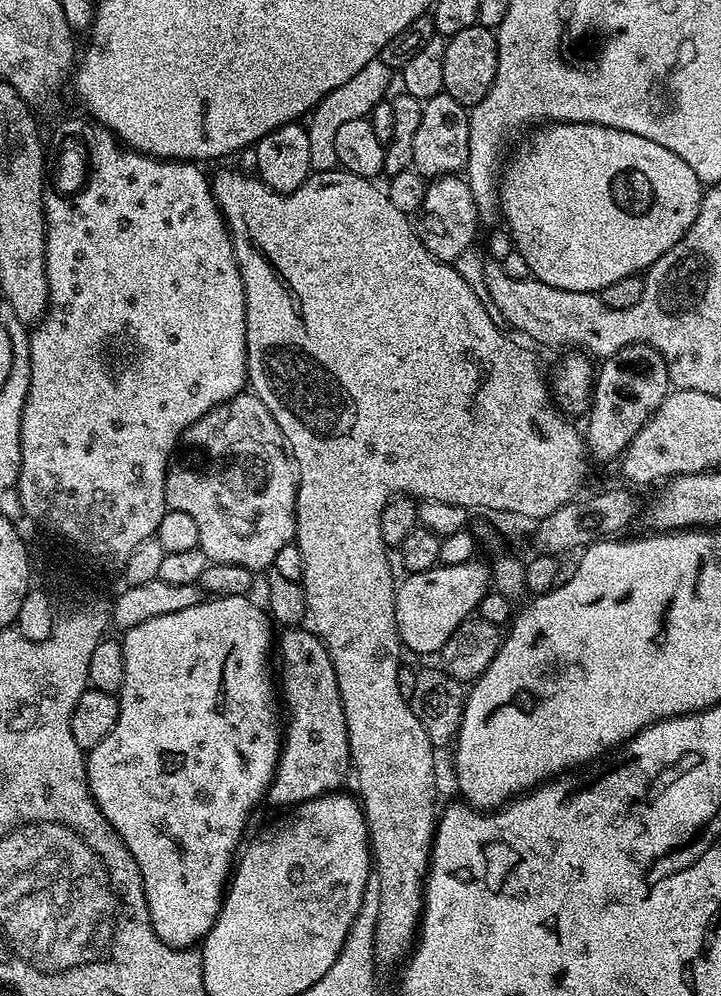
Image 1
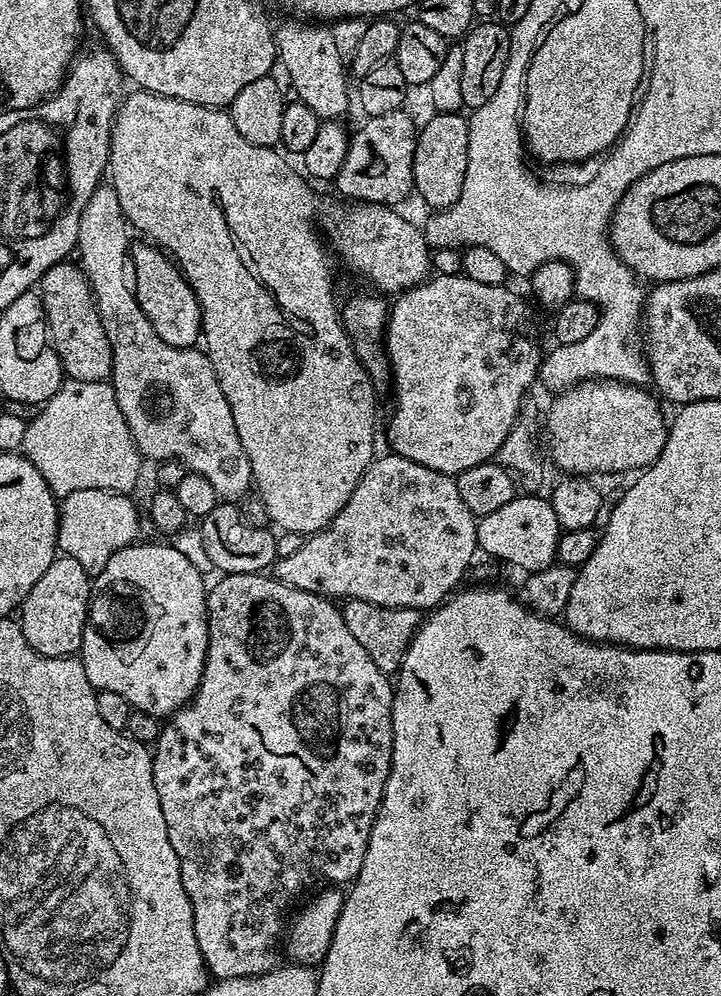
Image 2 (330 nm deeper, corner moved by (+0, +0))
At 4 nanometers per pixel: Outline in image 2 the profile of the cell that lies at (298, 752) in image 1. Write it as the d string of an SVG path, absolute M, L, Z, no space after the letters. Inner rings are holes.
M259 572L254 574L224 574L219 579L220 581L213 588L211 585L207 589L208 649L206 650L206 662L202 670L200 685L192 699L183 708L167 717L166 723L161 727L160 736L156 740L152 752L152 769L154 770L154 786L158 790L158 802L162 802L162 818L166 818L166 830L170 834L170 846L174 846L174 854L178 854L178 862L182 870L182 886L190 898L190 906L194 914L194 938L198 938L198 946L202 950L202 958L204 959L204 965L208 967L209 977L216 980L225 980L226 978L246 978L247 976L262 975L276 968L278 961L276 961L275 944L276 939L279 936L281 939L282 933L285 931L286 920L284 924L284 915L287 914L288 907L303 892L309 891L308 893L311 893L321 886L347 885L355 880L357 874L362 870L362 862L366 858L366 846L370 842L370 830L376 821L376 815L386 790L386 778L390 774L390 766L392 765L392 694L394 684L389 673L383 672L374 664L373 659L370 658L369 654L366 654L365 647L347 629L341 609L329 597L319 596L306 590L298 590L294 586L286 586L281 580Z

